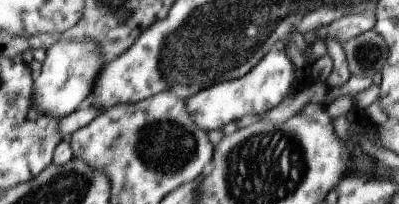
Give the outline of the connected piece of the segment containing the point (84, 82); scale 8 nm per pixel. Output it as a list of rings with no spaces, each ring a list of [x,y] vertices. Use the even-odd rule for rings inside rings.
[[[95,41],[81,43],[55,42],[51,49],[46,49],[46,59],[42,62],[42,71],[33,81],[33,105],[41,115],[61,119],[73,113],[95,89],[99,71],[103,69],[101,47]]]

